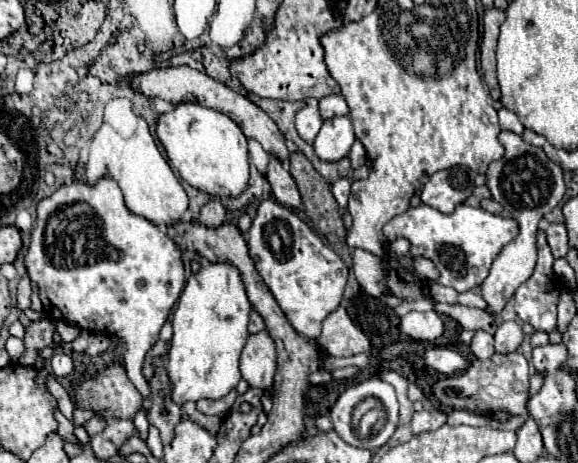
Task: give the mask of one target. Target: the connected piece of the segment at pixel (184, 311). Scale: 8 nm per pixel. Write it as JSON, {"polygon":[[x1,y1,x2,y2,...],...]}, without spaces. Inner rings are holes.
{"polygon":[[204,263,198,273,192,273,186,281,186,287,178,299,172,327,174,337,170,343,170,363,168,363,168,375,172,379,174,391,172,399,174,403,182,405,186,401,198,401,198,399,220,399,232,389,236,389,240,381,240,353,248,339,248,321,250,321,252,305,246,297,242,277,238,269,230,263]]}

